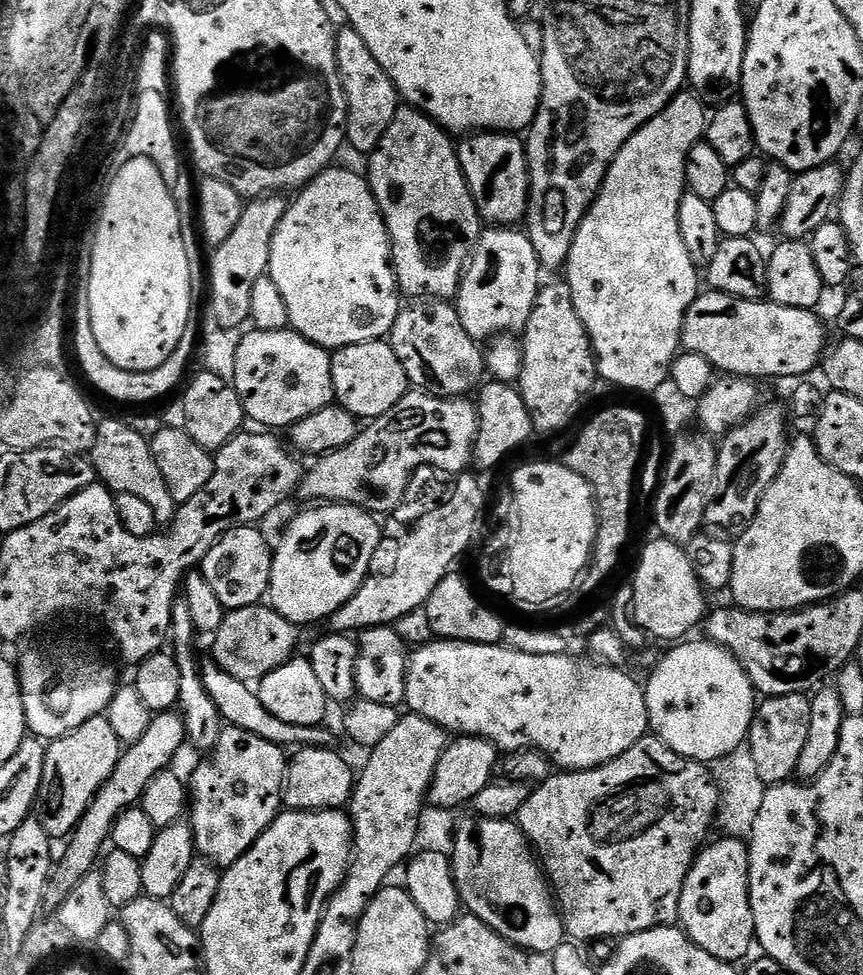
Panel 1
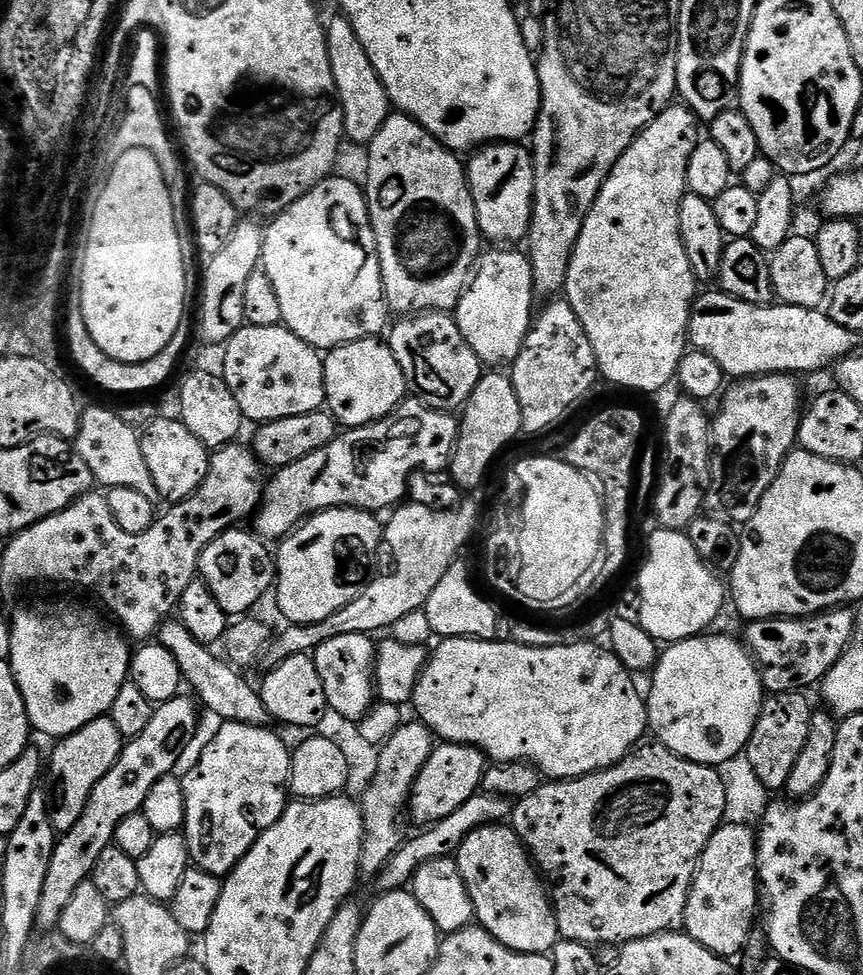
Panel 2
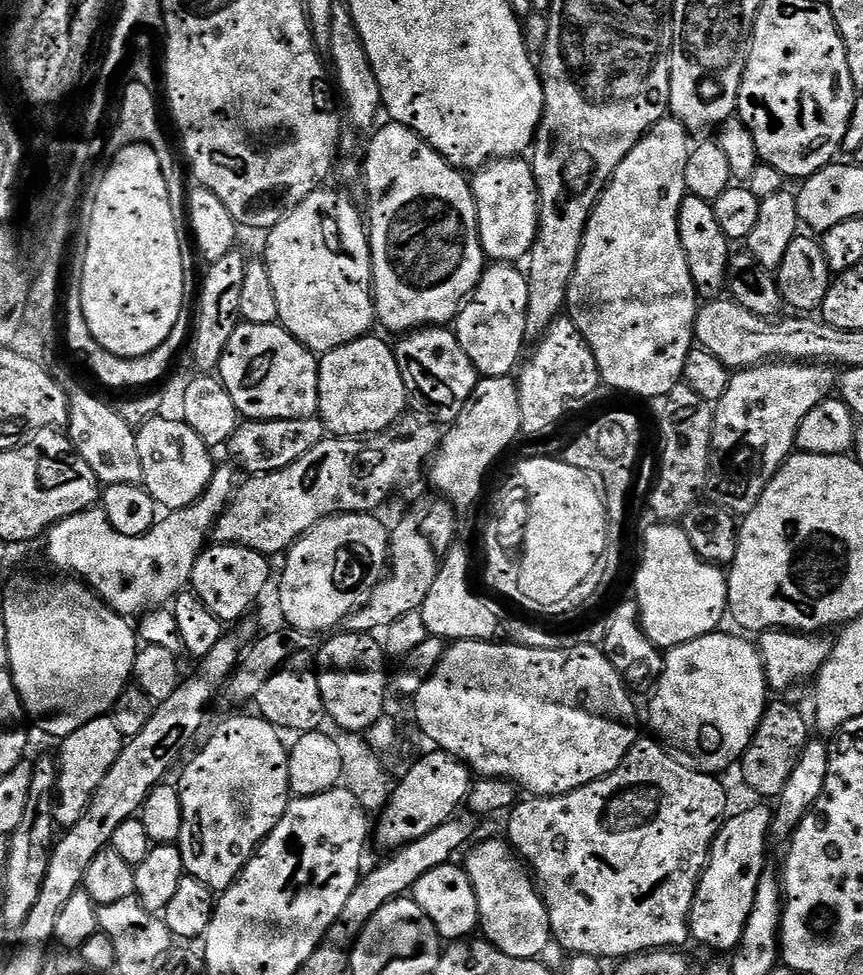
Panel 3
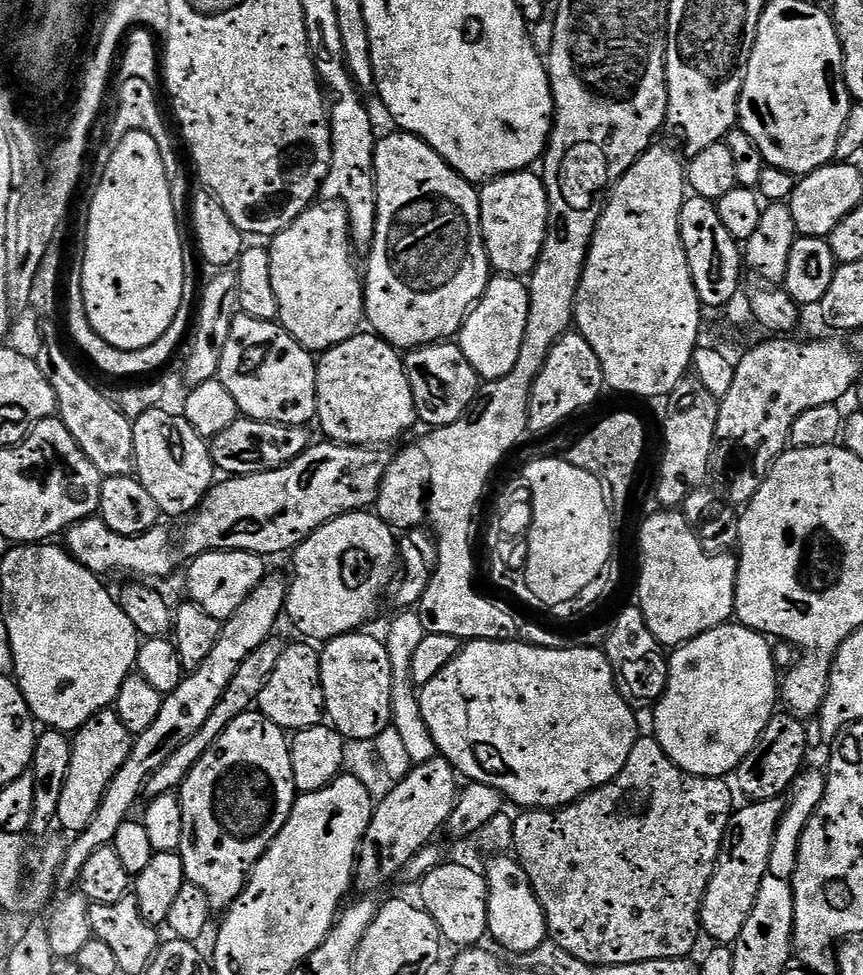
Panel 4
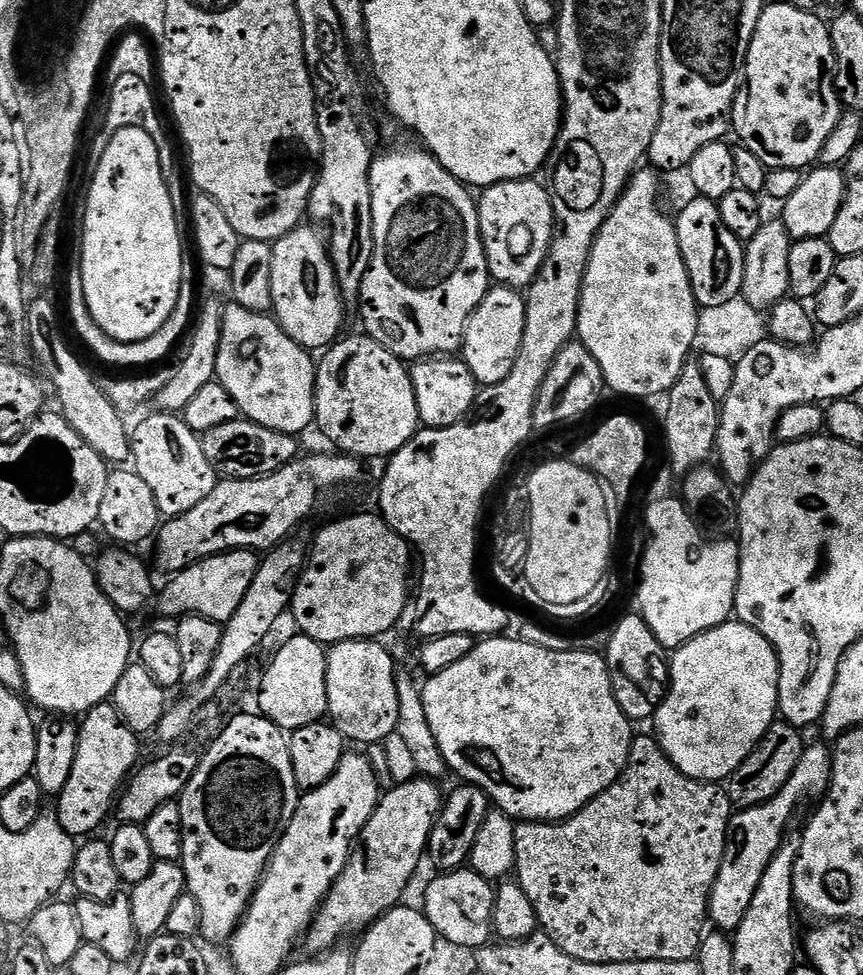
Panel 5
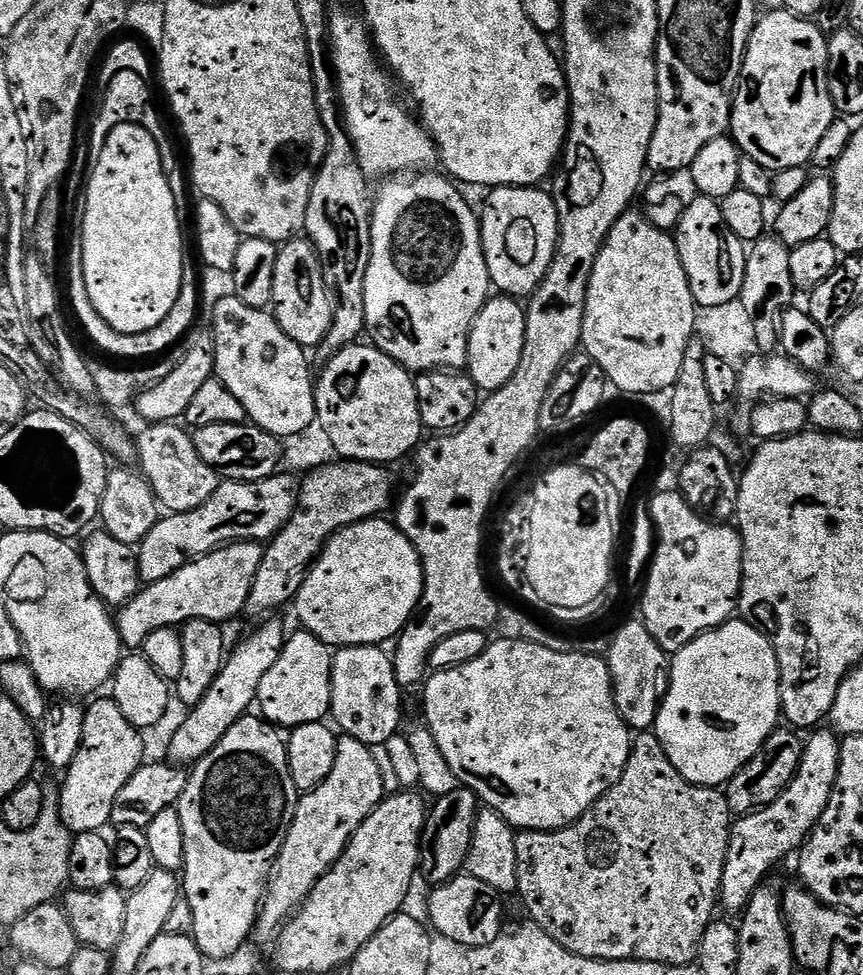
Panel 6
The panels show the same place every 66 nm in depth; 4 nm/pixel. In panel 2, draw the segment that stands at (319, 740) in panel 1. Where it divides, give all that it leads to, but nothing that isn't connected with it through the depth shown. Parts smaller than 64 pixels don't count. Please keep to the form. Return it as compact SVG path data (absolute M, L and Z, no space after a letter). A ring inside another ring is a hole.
M169 618L164 621L158 633L158 642L162 646L166 646L166 650L170 650L170 654L174 654L174 658L178 661L178 670L182 670L187 687L193 688L191 691L194 693L195 699L203 707L205 704L217 716L217 721L230 724L259 724L261 726L269 723L268 711L254 684L251 684L246 677L239 676L241 673L227 659L220 658L220 660L216 660L215 654L212 653L215 651L209 645L198 642L194 638L194 634L190 634L190 630L186 630L186 626L182 626L179 618Z

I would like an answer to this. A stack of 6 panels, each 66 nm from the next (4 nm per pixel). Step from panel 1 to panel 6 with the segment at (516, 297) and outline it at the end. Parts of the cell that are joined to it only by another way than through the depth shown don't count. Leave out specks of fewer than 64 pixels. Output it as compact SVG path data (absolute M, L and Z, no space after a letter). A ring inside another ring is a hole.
M496 294L484 303L478 318L474 318L468 339L466 372L481 393L497 392L514 378L514 370L518 370L518 362L522 362L522 346L526 346L527 317L525 305L519 299Z

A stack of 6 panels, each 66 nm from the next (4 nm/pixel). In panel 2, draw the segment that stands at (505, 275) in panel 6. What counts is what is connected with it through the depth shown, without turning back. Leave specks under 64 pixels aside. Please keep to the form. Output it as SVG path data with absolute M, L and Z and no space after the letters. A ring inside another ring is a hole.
M520 142L489 144L467 157L466 175L481 237L493 240L491 243L496 246L519 245L516 243L527 237L532 225L532 201L536 198L531 151Z

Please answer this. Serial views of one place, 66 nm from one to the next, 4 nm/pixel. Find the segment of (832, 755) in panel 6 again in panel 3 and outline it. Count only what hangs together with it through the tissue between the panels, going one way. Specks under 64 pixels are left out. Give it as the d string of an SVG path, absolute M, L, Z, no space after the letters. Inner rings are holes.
M748 808L745 812L735 812L725 819L714 838L708 864L696 885L692 913L688 915L691 939L713 948L716 954L731 953L738 946L746 918L754 910L758 882L766 871L764 851L770 841L773 809Z

